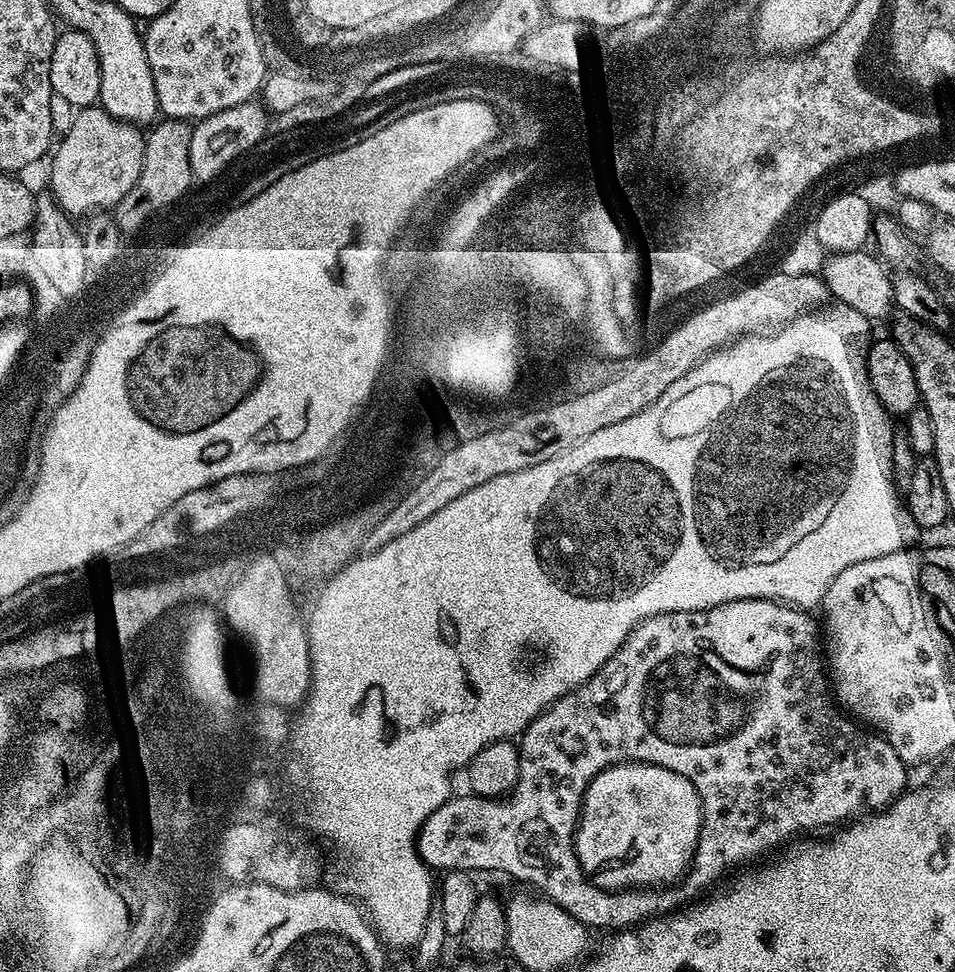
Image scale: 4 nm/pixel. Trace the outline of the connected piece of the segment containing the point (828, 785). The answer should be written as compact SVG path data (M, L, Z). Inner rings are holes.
M731 600L701 612L667 612L646 618L630 633L626 642L622 642L619 650L585 684L578 686L570 694L558 698L545 712L540 712L533 718L530 726L518 740L520 773L516 787L508 795L497 798L475 794L467 794L468 796L456 794L445 804L438 806L438 810L434 810L434 814L430 814L430 818L426 818L426 822L420 827L416 837L416 849L420 851L421 858L429 868L444 872L470 872L473 874L505 872L506 875L521 880L524 883L521 885L535 890L544 899L553 900L555 904L562 906L562 910L566 910L566 914L570 914L578 922L582 922L584 927L589 930L595 930L595 928L627 930L643 924L645 920L671 913L673 910L679 909L681 904L676 896L652 896L656 894L641 894L636 890L608 892L589 882L584 871L580 869L574 843L576 825L580 823L580 807L584 805L584 795L592 779L612 764L629 762L653 764L654 766L662 766L666 770L674 770L674 774L682 774L682 778L690 778L690 782L694 782L694 790L698 790L702 802L704 821L698 838L696 855L692 857L692 866L686 873L686 881L688 880L689 886L694 891L701 891L700 893L719 885L733 870L755 865L761 858L775 853L777 851L775 848L779 844L781 846L787 845L805 834L823 833L820 832L823 828L835 829L837 826L859 817L865 810L887 808L901 792L905 791L907 784L904 783L908 780L909 769L898 758L894 746L890 746L888 740L872 730L859 732L856 729L858 727L857 721L849 718L838 707L837 701L830 691L829 681L826 679L825 665L822 663L822 644L818 639L818 624L817 621L815 624L808 616L811 615L805 609L785 604L779 600Z

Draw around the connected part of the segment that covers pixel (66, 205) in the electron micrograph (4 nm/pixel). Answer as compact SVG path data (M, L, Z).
M99 106L79 109L60 146L53 151L51 195L74 218L116 207L137 184L145 156L145 135L129 121L115 119Z

